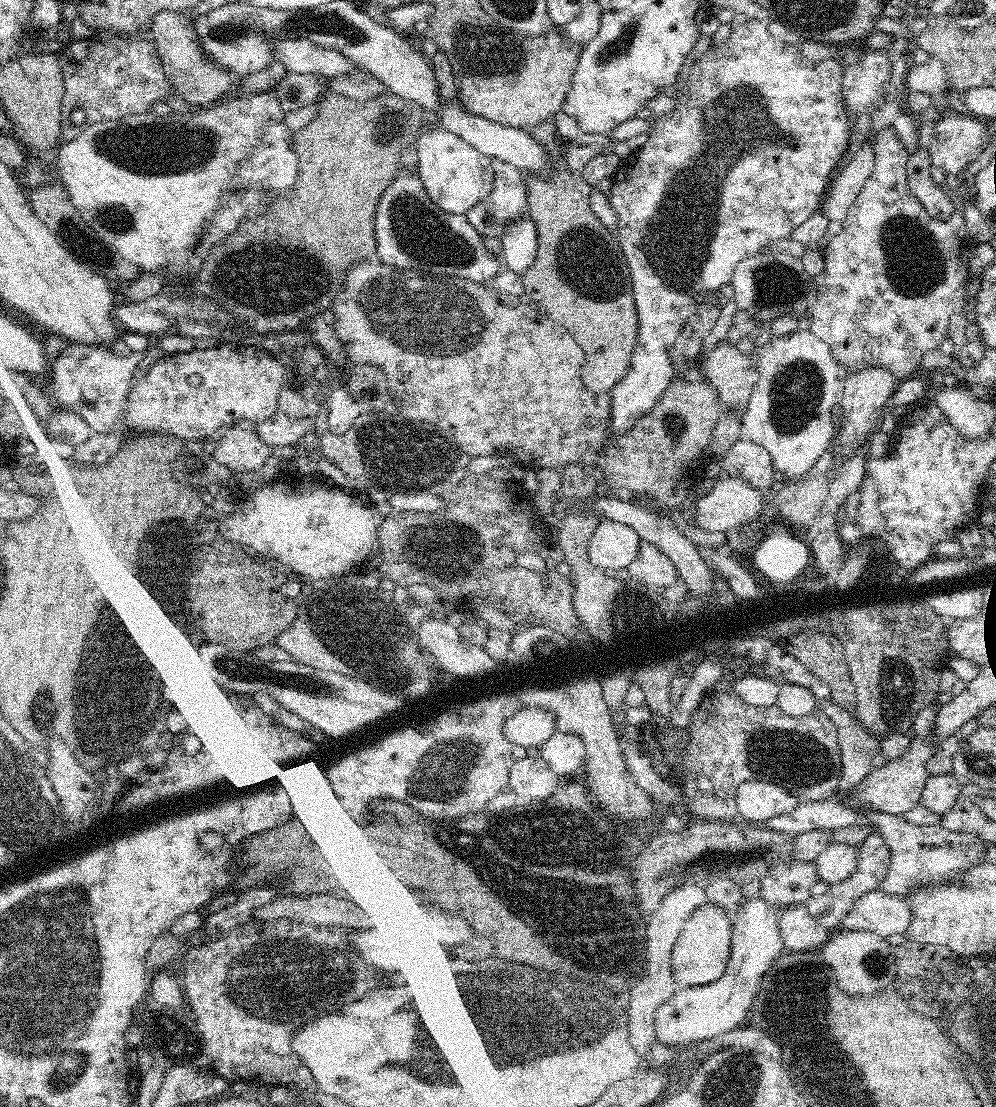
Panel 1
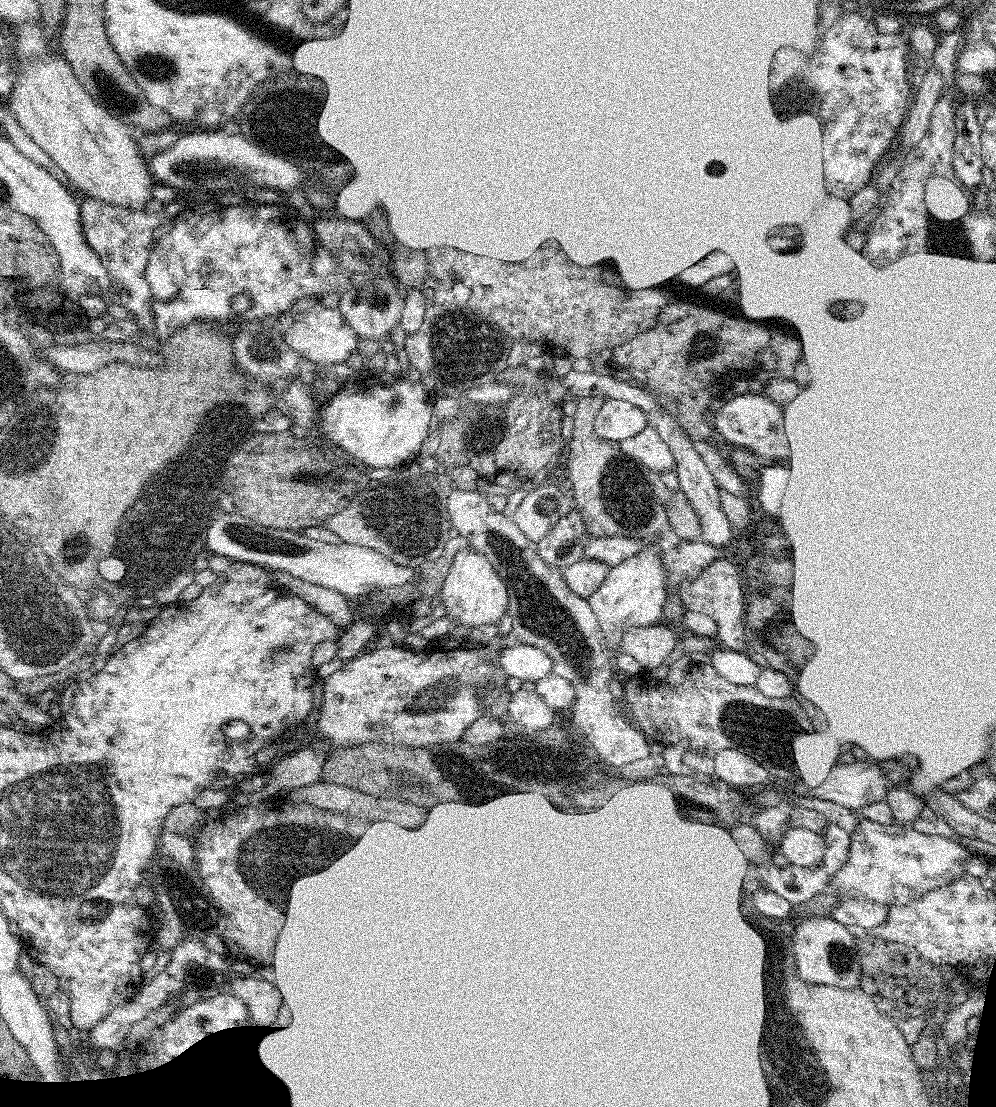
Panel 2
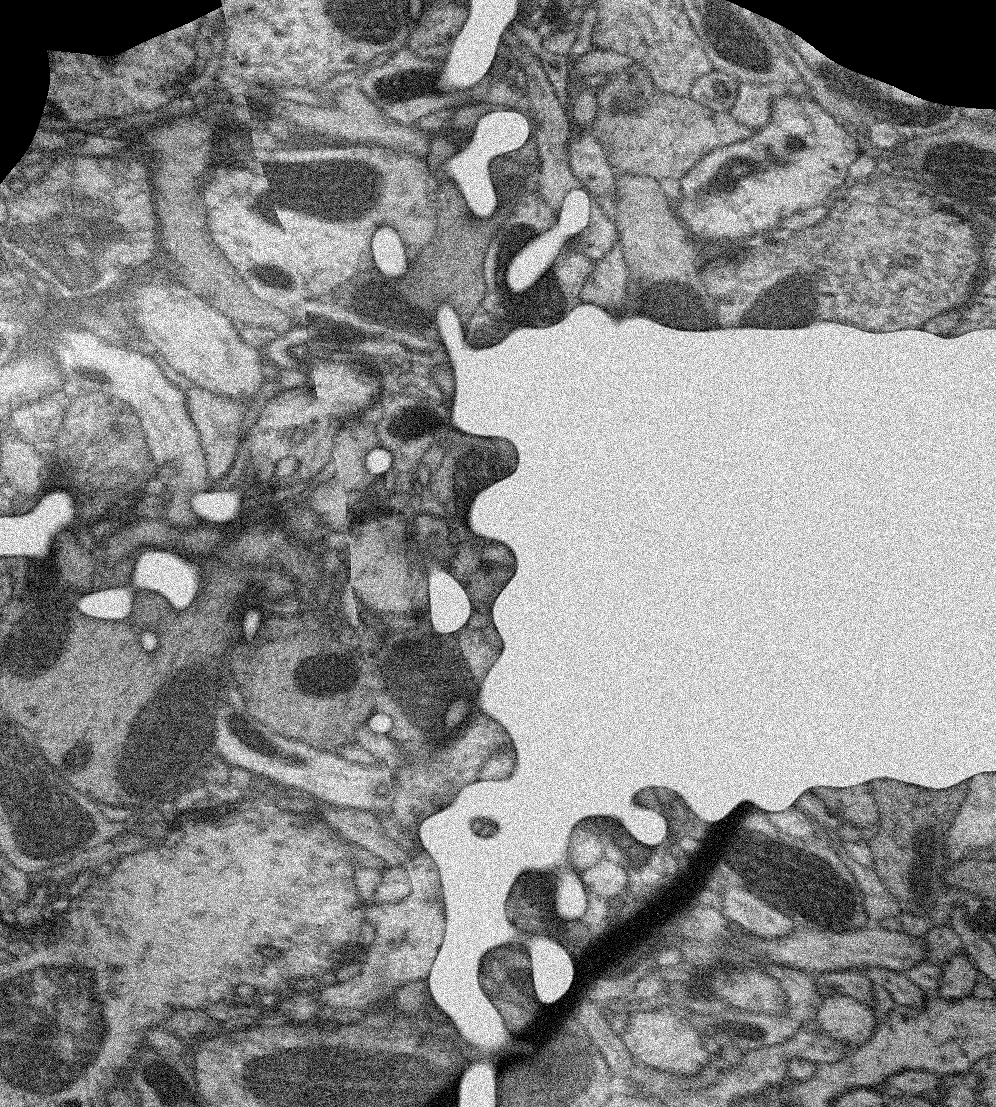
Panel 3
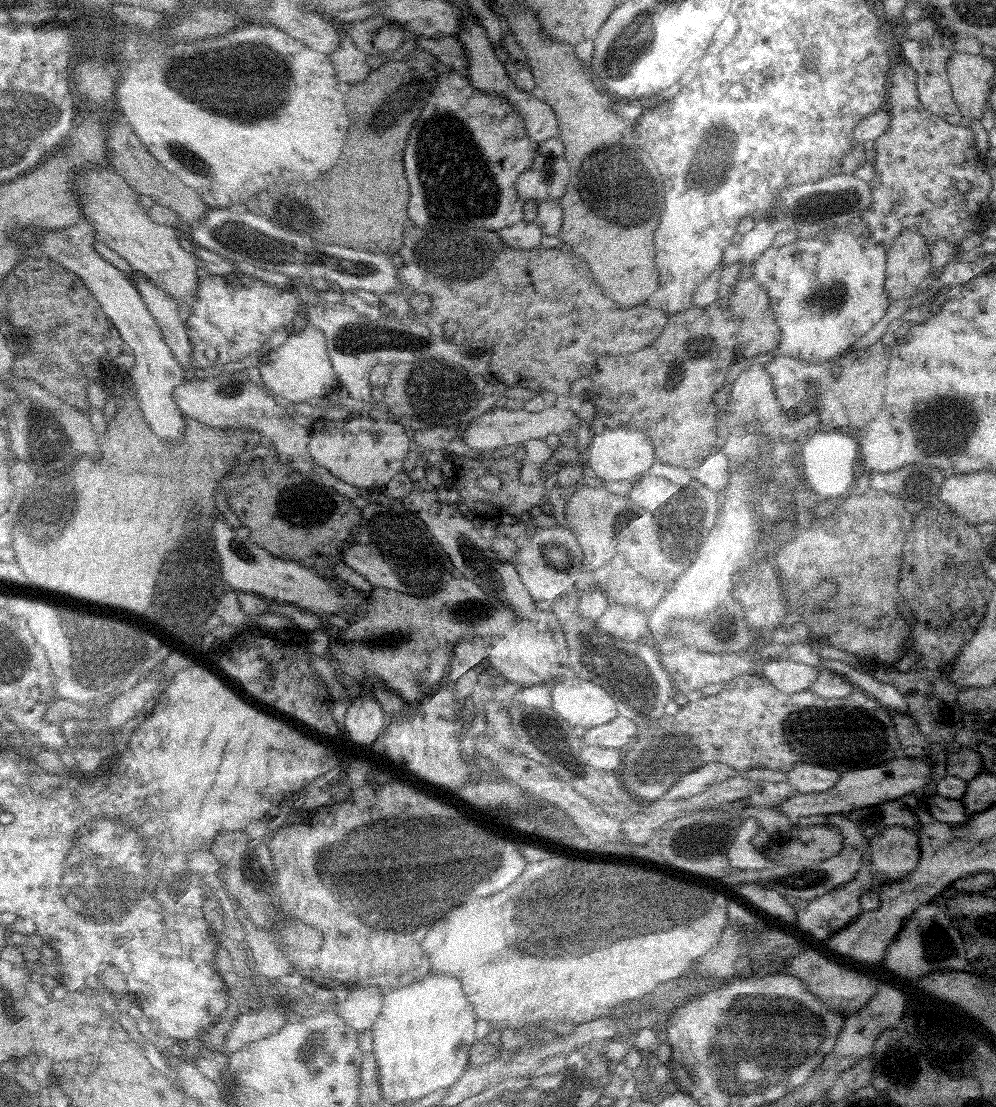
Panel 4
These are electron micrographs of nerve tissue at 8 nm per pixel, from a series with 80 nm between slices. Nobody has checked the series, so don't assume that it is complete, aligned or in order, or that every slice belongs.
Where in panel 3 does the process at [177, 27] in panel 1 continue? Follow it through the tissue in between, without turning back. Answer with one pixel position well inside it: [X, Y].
[353, 122]

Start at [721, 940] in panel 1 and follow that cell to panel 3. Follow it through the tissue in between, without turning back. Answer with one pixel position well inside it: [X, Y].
[665, 1042]

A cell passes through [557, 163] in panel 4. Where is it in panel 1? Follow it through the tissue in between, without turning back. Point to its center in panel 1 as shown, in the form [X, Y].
[509, 201]

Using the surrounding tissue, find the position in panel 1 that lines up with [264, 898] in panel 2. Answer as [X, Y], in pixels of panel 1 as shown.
[242, 1012]

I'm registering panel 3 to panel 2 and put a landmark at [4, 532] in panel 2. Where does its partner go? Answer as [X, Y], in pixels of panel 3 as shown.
[12, 726]

